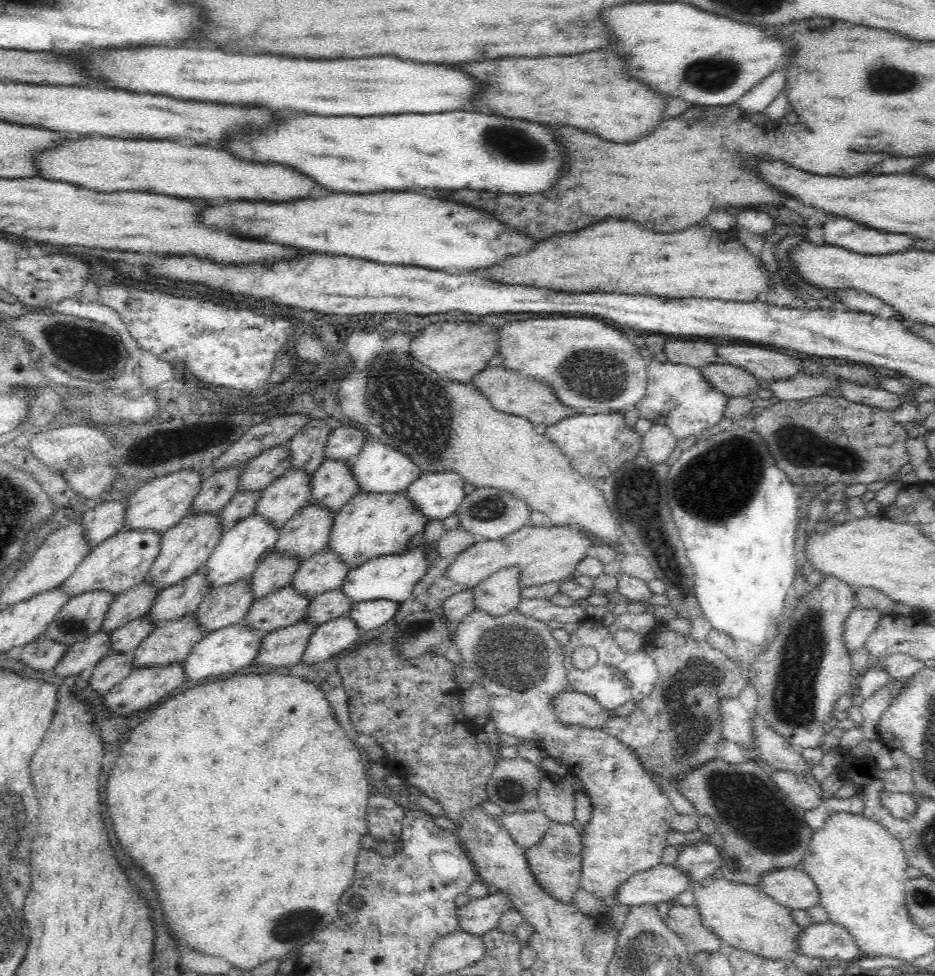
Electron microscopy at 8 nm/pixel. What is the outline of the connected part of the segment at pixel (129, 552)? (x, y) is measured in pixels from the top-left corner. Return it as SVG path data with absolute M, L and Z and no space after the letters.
M122 530L92 549L76 567L72 576L64 580L59 587L60 591L65 592L69 598L74 598L84 592L106 591L116 596L131 590L144 582L151 564L160 552L160 542L162 542L161 533Z

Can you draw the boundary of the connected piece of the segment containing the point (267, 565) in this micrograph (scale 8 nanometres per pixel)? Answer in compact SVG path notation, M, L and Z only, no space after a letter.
M271 553L257 566L250 576L250 594L253 600L260 600L272 592L290 584L299 560L278 553Z

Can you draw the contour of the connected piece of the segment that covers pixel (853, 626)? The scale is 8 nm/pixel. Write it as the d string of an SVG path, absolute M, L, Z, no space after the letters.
M854 607L848 613L844 621L841 639L850 655L856 654L863 648L864 641L872 634L880 617L882 614L879 613L879 610L871 608Z

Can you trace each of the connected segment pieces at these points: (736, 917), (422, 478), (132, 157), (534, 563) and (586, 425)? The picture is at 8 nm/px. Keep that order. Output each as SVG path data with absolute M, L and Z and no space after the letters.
M713 875L690 886L700 924L723 943L769 959L792 960L796 956L795 936L801 927L791 919L788 908L766 896L757 885L737 883L724 876Z
M455 472L420 473L406 488L408 502L430 520L440 520L456 512L462 502L464 481Z
M84 138L70 140L40 156L38 166L46 178L58 178L98 192L154 192L184 200L264 200L292 202L312 198L318 184L286 164L260 164L234 156L224 148L182 146L174 140L118 140Z
M528 524L499 540L478 540L476 544L468 546L447 566L446 577L466 590L472 590L496 572L505 568L518 568L520 589L558 583L574 579L575 566L593 551L592 540L588 540L583 531L572 534L566 526L554 527L545 524L535 528Z
M623 412L596 413L592 415L574 414L567 416L554 424L546 426L543 435L555 444L567 457L571 467L581 475L602 480L608 473L623 465L625 460L630 460L641 451L641 439L634 431L624 423Z

